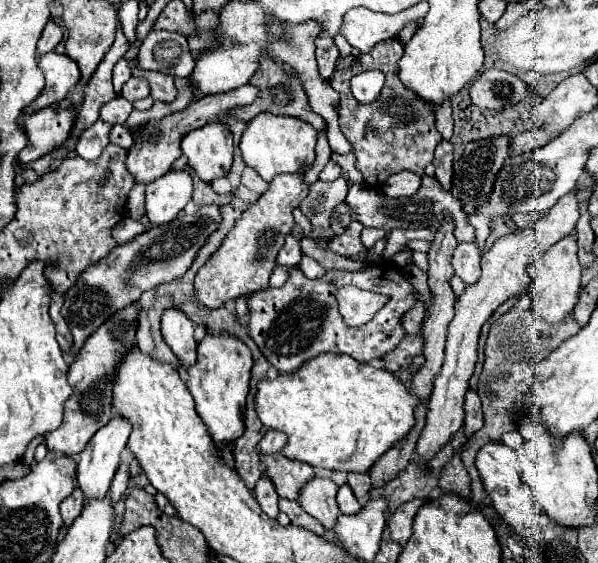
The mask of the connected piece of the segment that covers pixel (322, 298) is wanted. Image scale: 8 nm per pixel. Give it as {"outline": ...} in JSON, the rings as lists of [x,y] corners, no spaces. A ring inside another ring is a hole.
{"outline":[[[393,262],[371,264],[361,272],[329,270],[317,280],[305,278],[303,272],[295,268],[281,288],[269,288],[267,292],[257,292],[247,298],[247,308],[251,314],[247,328],[249,336],[259,346],[263,356],[281,374],[291,374],[307,360],[325,352],[347,354],[357,362],[369,362],[373,358],[383,358],[405,336],[401,316],[417,302],[413,292],[415,288],[407,280],[403,268]],[[347,284],[389,296],[389,302],[375,314],[373,320],[369,320],[361,328],[347,328],[337,312],[335,292]]]}

